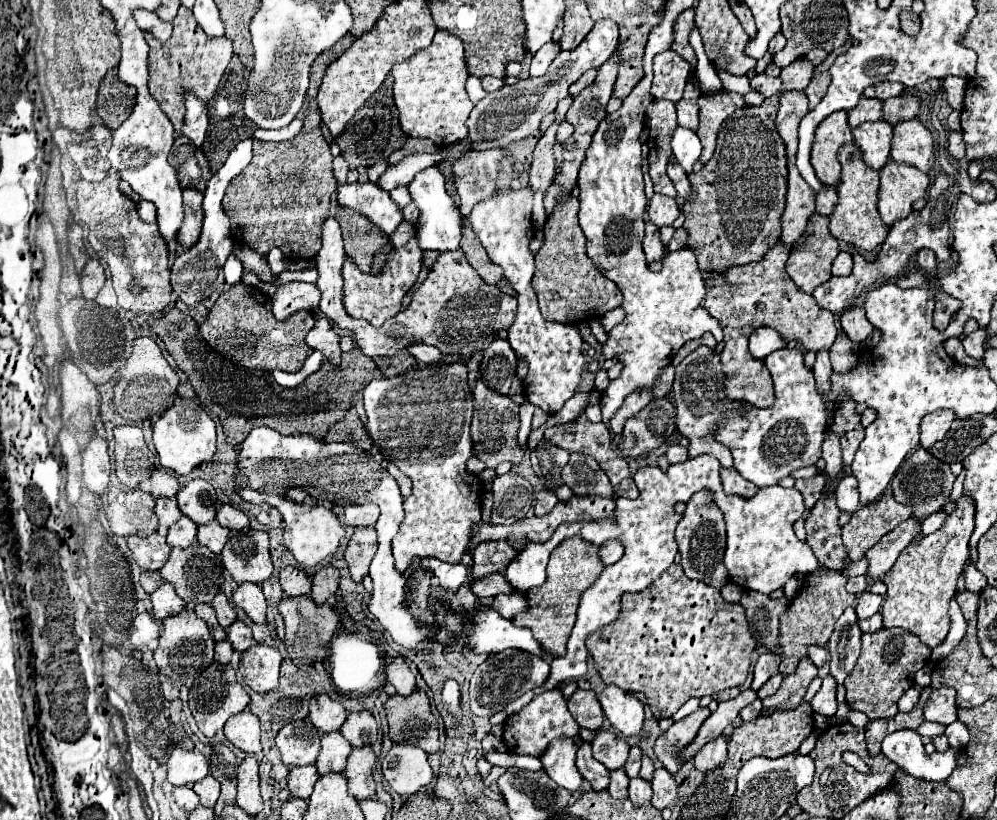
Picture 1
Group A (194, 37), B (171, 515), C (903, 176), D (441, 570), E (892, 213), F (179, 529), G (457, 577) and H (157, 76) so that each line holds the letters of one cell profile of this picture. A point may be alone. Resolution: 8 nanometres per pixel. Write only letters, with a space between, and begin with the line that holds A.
A H
B
C E
D G
F

